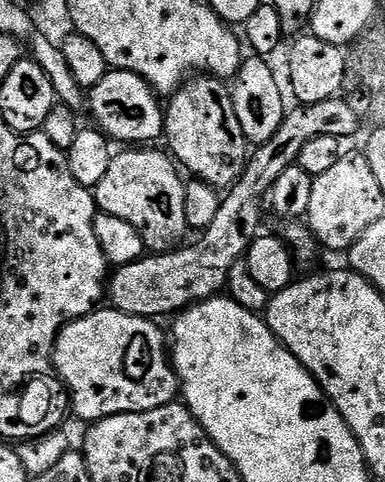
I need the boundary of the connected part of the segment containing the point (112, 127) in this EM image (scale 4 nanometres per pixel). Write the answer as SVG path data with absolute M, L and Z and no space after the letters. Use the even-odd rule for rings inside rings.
M112 69L87 94L86 105L92 108L97 126L107 133L113 142L156 143L164 136L164 115L161 98L138 75L125 69Z

